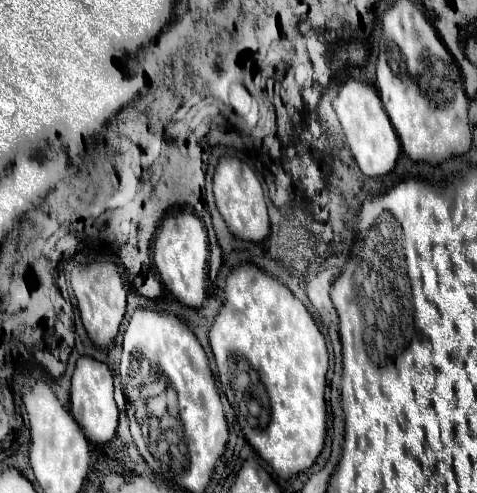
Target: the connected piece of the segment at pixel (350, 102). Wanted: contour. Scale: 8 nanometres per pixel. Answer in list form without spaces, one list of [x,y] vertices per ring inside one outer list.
[[[349,78],[339,88],[339,92],[333,100],[333,110],[343,126],[345,138],[349,142],[349,148],[351,148],[361,172],[369,178],[385,176],[395,166],[397,156],[401,152],[401,144],[399,144],[399,138],[391,126],[383,106],[381,106],[381,98],[379,98],[375,86]]]

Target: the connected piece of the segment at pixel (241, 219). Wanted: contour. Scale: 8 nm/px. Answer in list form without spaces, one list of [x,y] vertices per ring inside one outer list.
[[[227,156],[219,158],[219,164],[213,176],[213,194],[215,194],[215,202],[223,220],[227,222],[229,230],[237,238],[259,242],[269,234],[269,214],[267,214],[261,182],[255,176],[255,172],[247,164],[243,164],[239,158],[227,158]]]

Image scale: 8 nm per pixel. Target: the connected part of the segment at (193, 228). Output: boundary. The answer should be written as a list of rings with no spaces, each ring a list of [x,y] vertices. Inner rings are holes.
[[[177,210],[163,218],[155,230],[153,238],[153,262],[159,270],[163,284],[187,306],[199,308],[207,298],[207,260],[209,260],[209,240],[203,220],[193,212]]]

